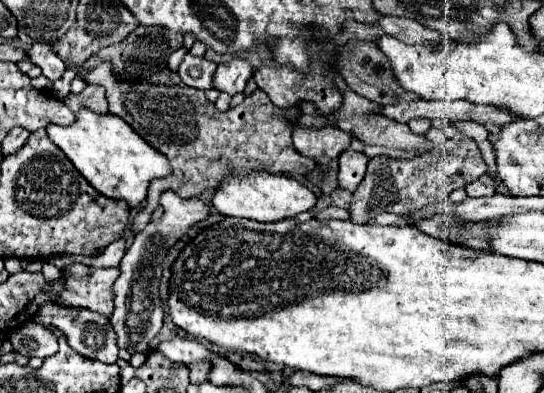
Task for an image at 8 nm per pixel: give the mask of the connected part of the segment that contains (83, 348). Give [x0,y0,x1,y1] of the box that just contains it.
[34,303,118,363]

